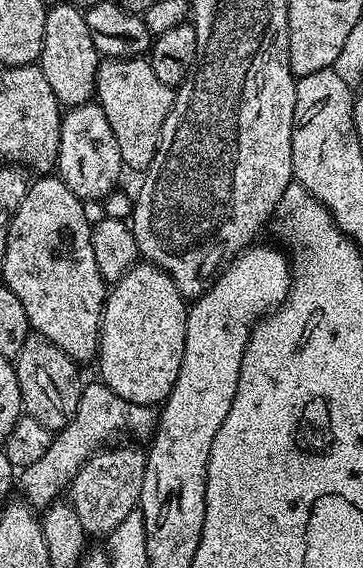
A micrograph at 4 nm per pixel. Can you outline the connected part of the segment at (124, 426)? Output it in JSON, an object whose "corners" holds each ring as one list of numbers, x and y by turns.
{"corners":[[93,380,90,384,85,383,81,387,78,409,71,417,70,423,53,435,50,448,37,463,21,469,18,488,19,490,21,488,24,494,23,499,33,509,45,509,61,495,59,493,63,488,65,491,65,488,71,485,77,472,99,451,100,445,111,443,114,440,113,436,118,434,149,439,155,430,157,417,153,407,124,400,116,393,112,393,109,386,99,380]]}

